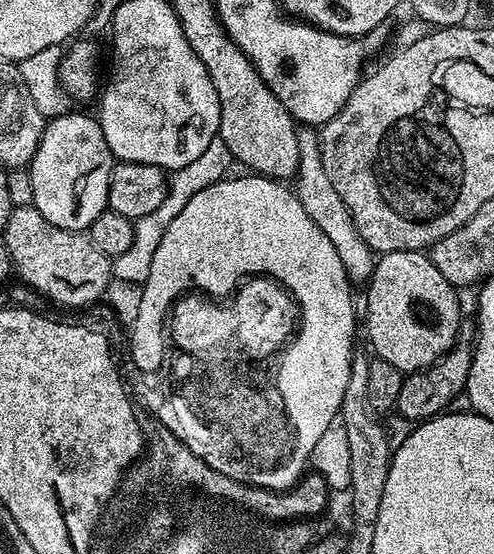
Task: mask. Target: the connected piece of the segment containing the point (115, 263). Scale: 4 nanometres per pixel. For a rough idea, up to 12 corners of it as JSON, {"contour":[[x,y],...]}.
{"contour":[[223,139],[168,177],[165,200],[134,221],[112,277],[142,285],[158,243],[198,190],[233,166]]}

